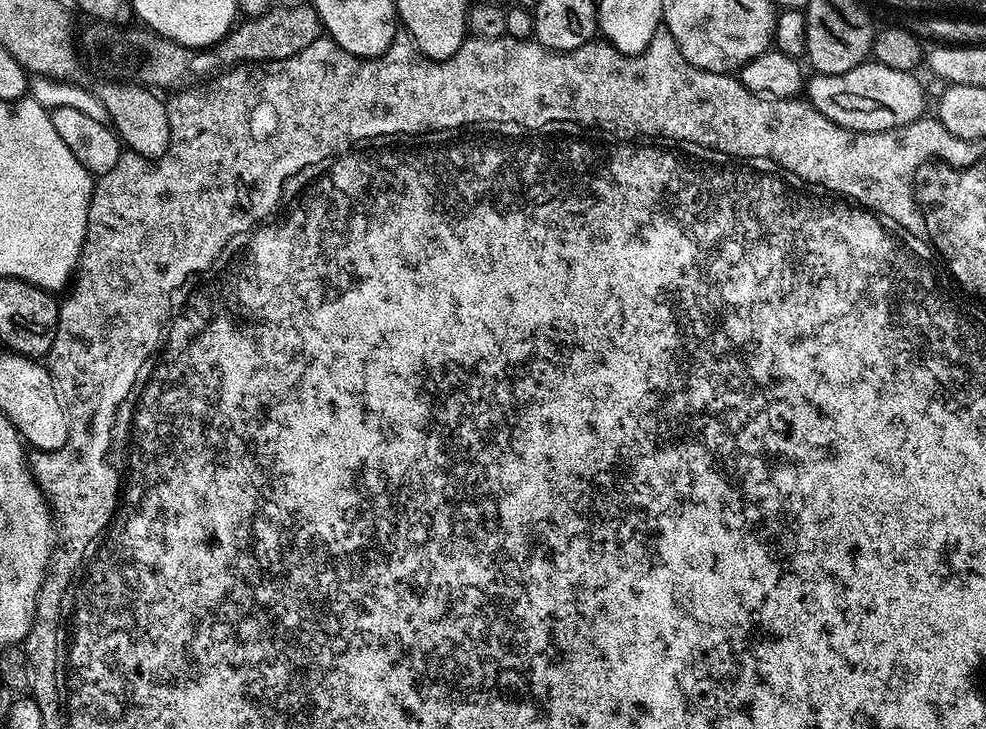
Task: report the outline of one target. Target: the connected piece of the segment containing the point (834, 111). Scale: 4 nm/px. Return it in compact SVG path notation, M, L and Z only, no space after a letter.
M865 62L854 66L854 70L846 70L846 74L816 74L807 81L806 99L815 106L822 115L830 118L843 128L855 132L885 132L891 128L901 128L910 122L921 119L925 115L924 107L930 104L922 86L916 81L915 75L902 70L890 70L890 66L882 66L875 62Z

